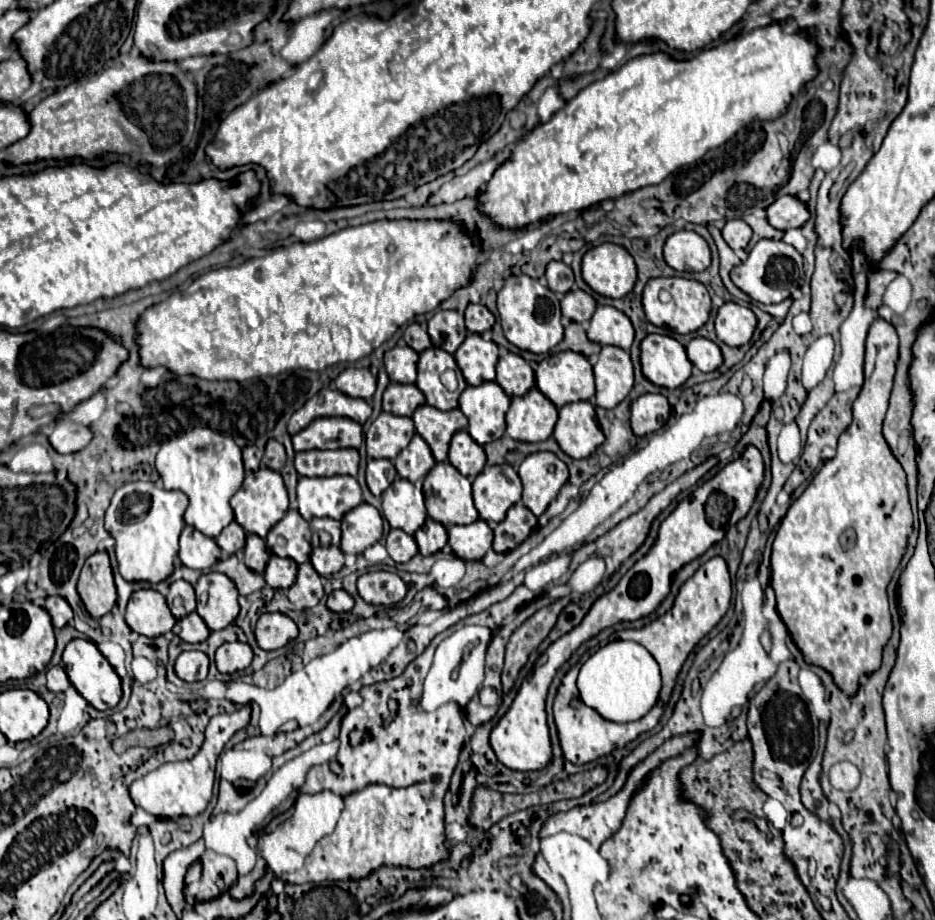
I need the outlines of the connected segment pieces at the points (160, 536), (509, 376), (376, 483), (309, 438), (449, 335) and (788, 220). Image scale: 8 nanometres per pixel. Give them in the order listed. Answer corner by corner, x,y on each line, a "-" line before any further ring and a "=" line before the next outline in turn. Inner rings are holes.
127,482
113,494
105,512
105,530
115,540
119,572
127,582
157,584
171,576
173,560
179,552
179,534
185,526
183,514
187,504
189,500
183,492
165,490
153,482
-
141,500
149,500
149,508
145,508
145,512
135,512
135,504
=
507,352
497,362
497,384
507,396
523,396
535,386
535,374
519,354
=
369,460
367,464
367,486
379,498
385,488
391,486
397,472
391,460
=
321,418
313,420
309,428
293,436
295,452
305,450
337,450
337,448
359,448
363,444
363,428
359,422
349,418
=
457,310
435,312
435,316
429,320
429,336
433,346
443,348
449,354
455,354
455,350
467,336
463,316
=
779,196
767,208
767,220
777,230
799,228
799,226
803,226
809,220
809,210
795,196

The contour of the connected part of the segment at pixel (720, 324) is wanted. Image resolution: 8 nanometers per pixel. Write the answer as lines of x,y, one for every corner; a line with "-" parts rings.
725,302
715,316
715,332
717,338
727,346
743,346
751,340
753,330
757,326
755,314
735,302

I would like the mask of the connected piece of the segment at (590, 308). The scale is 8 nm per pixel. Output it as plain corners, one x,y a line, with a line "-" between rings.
575,288
575,290
569,290
563,298
561,298
561,312
565,318
573,320
573,322
579,322
579,324
587,324
595,312
597,304
595,300
591,298
591,294

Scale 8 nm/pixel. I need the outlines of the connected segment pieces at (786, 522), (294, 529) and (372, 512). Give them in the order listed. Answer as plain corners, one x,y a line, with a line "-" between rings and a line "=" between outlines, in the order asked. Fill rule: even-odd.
875,318
873,324
869,326
869,334
865,340
865,384
859,392
859,396
853,402
853,420
847,426
847,430
839,436
839,446
837,446
837,456
833,460
827,460
823,464
823,468
815,474
815,478
811,480
811,484
807,486
807,490
801,494
801,498
797,498
789,512
785,514
785,518
781,520
781,528
777,530
777,536
773,540
773,552
771,552
771,588
775,592
777,598
777,612
783,620
783,624
787,626
795,646
801,650
803,658
807,664
819,666
823,670
827,670
833,676
833,682
837,684
837,688
845,694
845,696
855,696
857,688
859,688
859,676
863,672
875,672
881,666
881,650
887,644
893,626
891,626
891,614
889,614
889,604
887,604
887,584
895,572
895,568
899,566
905,548
907,548
907,536
913,530
913,516
911,516
911,506
909,506
909,494
907,494
907,484
905,484
905,472
901,468
901,464
897,464
895,456
889,452
889,446
885,444
885,438
881,434
881,420
885,418
885,408
889,404
889,392
893,386
893,376
895,376
895,362
899,358
899,340
897,340
897,332
889,322
883,318
=
288,510
287,514
269,530
267,546
273,554
303,564
309,562
311,556
310,538
309,522
297,510
=
361,502
353,512
345,514
339,548
345,554
363,554
383,536
383,517
377,508

